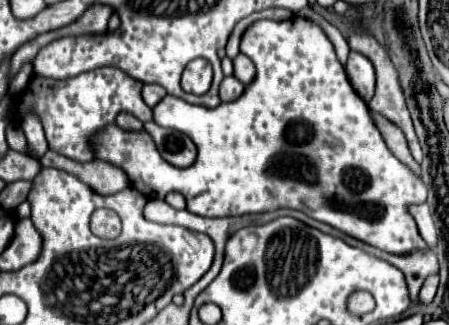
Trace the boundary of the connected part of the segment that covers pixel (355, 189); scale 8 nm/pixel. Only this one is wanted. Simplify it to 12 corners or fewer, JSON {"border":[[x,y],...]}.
{"border":[[257,20],[257,76],[211,110],[93,140],[197,216],[293,208],[391,254],[427,188],[387,148],[323,28]]}

